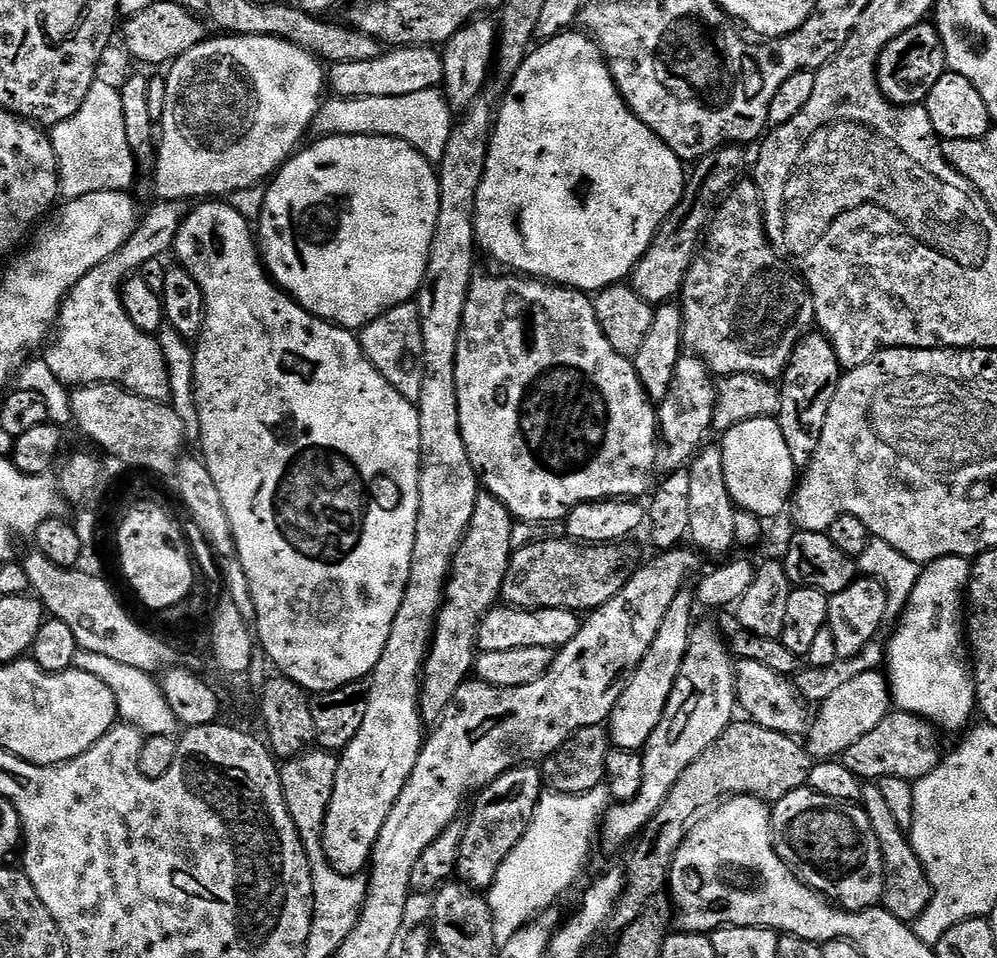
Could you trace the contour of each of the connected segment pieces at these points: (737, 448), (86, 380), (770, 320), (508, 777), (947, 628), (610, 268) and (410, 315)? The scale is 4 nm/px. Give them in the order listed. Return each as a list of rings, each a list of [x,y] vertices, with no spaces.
[[[754,418],[734,426],[729,432],[723,433],[722,443],[722,470],[726,474],[726,490],[730,490],[730,498],[736,503],[737,509],[749,512],[761,518],[776,516],[780,511],[789,507],[798,483],[798,469],[794,466],[794,458],[790,458],[790,449],[782,439],[782,430],[775,418]]]
[[[176,202],[153,203],[152,212],[143,213],[142,219],[136,225],[136,231],[106,262],[96,262],[94,270],[82,278],[68,291],[64,303],[60,305],[60,318],[54,328],[54,339],[47,345],[48,353],[43,353],[42,359],[49,364],[57,378],[67,386],[83,386],[86,384],[118,384],[135,396],[171,401],[172,376],[168,373],[168,360],[164,357],[164,348],[156,341],[155,335],[138,330],[134,322],[126,314],[122,306],[120,290],[125,279],[135,273],[142,265],[151,260],[159,260],[176,243],[176,231],[182,223],[181,205]]]
[[[741,179],[728,189],[728,195],[712,213],[712,222],[686,274],[678,303],[684,319],[684,348],[699,356],[707,364],[708,371],[720,378],[754,374],[763,380],[779,381],[793,350],[809,335],[811,328],[808,327],[816,324],[812,291],[768,241],[764,231],[764,204],[760,201],[755,179]]]
[[[521,764],[519,768],[511,768],[509,772],[494,778],[494,782],[490,782],[485,788],[480,789],[475,797],[477,808],[473,810],[472,817],[467,817],[464,826],[462,850],[456,867],[459,883],[468,884],[477,890],[487,890],[492,887],[492,883],[498,878],[498,870],[506,862],[510,850],[514,850],[514,846],[518,846],[522,834],[526,834],[536,813],[538,802],[545,791],[546,785],[541,769],[532,764]]]
[[[947,556],[923,565],[908,604],[899,613],[897,620],[900,621],[892,637],[886,640],[886,679],[893,705],[899,711],[909,712],[935,724],[945,733],[963,733],[969,727],[968,719],[972,712],[974,716],[978,708],[974,676],[966,659],[966,589],[971,574],[972,564],[967,556]]]
[[[569,30],[567,32],[560,32],[556,36],[551,36],[549,40],[537,43],[535,47],[529,51],[528,56],[522,62],[522,66],[518,70],[518,74],[514,74],[511,84],[507,85],[504,96],[504,101],[501,102],[500,108],[498,104],[498,111],[494,116],[494,127],[492,130],[492,141],[488,147],[488,157],[486,158],[486,170],[482,174],[482,182],[478,186],[478,198],[476,199],[476,243],[479,251],[484,252],[488,256],[493,256],[498,263],[501,264],[501,269],[511,270],[516,274],[523,274],[533,277],[537,280],[546,280],[553,284],[563,284],[566,288],[577,288],[578,291],[585,294],[595,294],[602,288],[608,288],[612,284],[618,284],[627,281],[632,275],[634,266],[642,258],[642,254],[646,254],[646,250],[650,246],[650,242],[654,238],[654,234],[662,226],[662,222],[674,210],[674,206],[678,206],[678,202],[684,193],[684,185],[686,183],[686,164],[676,157],[674,150],[670,150],[670,146],[666,146],[666,142],[662,142],[662,138],[658,138],[658,134],[654,134],[654,130],[650,130],[650,126],[646,126],[630,109],[628,104],[622,98],[622,94],[616,89],[614,78],[608,69],[608,62],[604,59],[603,52],[600,51],[600,45],[596,43],[593,37],[585,34],[583,31]]]
[[[414,302],[399,304],[359,329],[358,339],[366,358],[402,394],[402,398],[419,401],[424,381],[424,351],[422,350],[422,318]]]

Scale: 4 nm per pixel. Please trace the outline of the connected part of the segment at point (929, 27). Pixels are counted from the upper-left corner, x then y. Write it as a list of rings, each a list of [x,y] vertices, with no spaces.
[[[925,22],[898,34],[898,38],[881,50],[876,63],[876,85],[892,104],[923,105],[930,90],[934,90],[934,82],[938,82],[945,71],[946,61],[940,35],[936,32],[935,23]]]

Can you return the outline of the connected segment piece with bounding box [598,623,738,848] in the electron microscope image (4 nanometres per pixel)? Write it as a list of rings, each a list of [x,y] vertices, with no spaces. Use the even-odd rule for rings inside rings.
[[[697,623],[674,690],[670,690],[670,702],[666,702],[662,722],[658,722],[658,730],[650,734],[648,745],[642,749],[642,790],[638,790],[638,798],[625,804],[613,803],[604,813],[598,833],[602,844],[604,840],[606,847],[620,848],[627,840],[635,841],[654,814],[658,814],[658,806],[666,802],[666,794],[674,790],[674,782],[678,782],[682,770],[726,731],[737,712],[734,657],[715,623]]]

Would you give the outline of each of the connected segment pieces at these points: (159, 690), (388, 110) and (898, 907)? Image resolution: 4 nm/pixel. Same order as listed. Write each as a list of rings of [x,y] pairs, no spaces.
[[[83,650],[77,651],[75,671],[94,674],[98,682],[106,682],[116,699],[116,711],[119,719],[125,724],[134,726],[145,737],[176,736],[178,717],[164,695],[161,681],[155,675],[134,670],[134,666],[122,666],[122,662],[114,662],[114,658],[106,658],[103,654],[94,654]]]
[[[440,88],[422,90],[422,94],[406,94],[402,98],[328,98],[321,103],[318,114],[314,118],[311,131],[317,137],[326,136],[389,136],[398,138],[414,150],[422,153],[433,166],[439,165],[442,154],[446,154],[446,142],[450,142],[454,113],[449,108],[443,91]]]
[[[879,783],[864,784],[864,798],[862,807],[870,818],[870,826],[874,826],[874,834],[878,834],[878,842],[884,859],[884,898],[883,908],[894,918],[905,922],[915,922],[923,917],[924,910],[932,898],[931,886],[927,874],[923,870],[922,862],[912,848],[909,833],[898,826],[894,814],[890,814],[888,803],[883,798]]]

